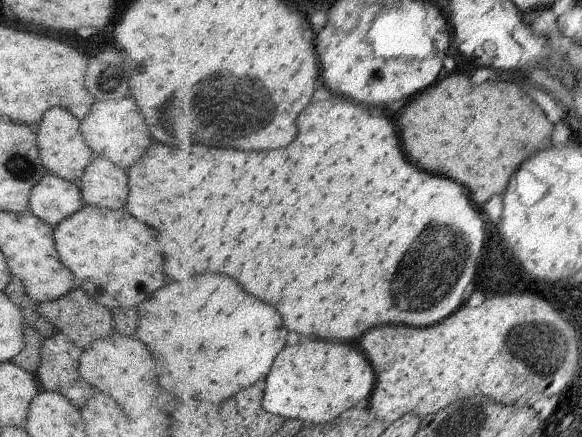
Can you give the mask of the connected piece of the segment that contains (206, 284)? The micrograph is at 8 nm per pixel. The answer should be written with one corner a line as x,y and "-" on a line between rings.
205,274
195,278
175,280
157,292
153,292
139,308
139,328
135,338
145,342
157,364
157,376
173,376
173,380
161,380
165,392
177,396
207,396
205,400
225,400
239,394
243,388
267,380
277,356
287,346
289,330
281,312
263,300
249,294
235,278
225,274

